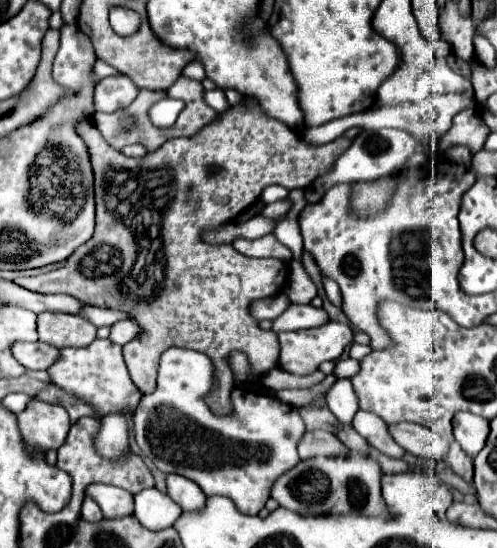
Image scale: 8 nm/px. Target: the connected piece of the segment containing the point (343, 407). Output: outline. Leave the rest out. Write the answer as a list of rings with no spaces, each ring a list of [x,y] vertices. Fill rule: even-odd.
[[[338,379],[328,389],[326,405],[342,423],[350,423],[352,421],[352,417],[358,411],[358,397],[354,393],[354,387],[352,387],[350,379]]]

